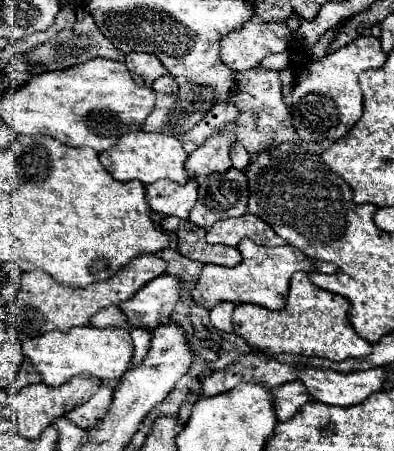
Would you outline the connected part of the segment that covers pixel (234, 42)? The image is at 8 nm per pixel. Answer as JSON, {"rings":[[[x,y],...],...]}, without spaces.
{"rings":[[[254,16],[250,22],[244,22],[240,30],[234,30],[220,40],[220,60],[230,70],[250,70],[264,56],[284,52],[290,38],[292,32],[286,20],[264,26],[264,22]]]}

